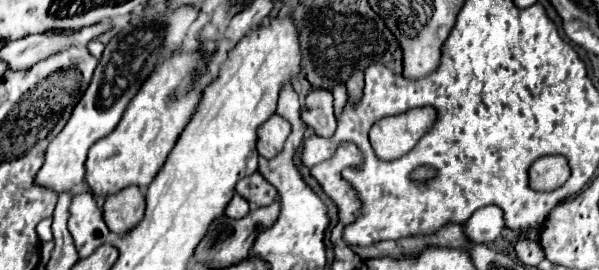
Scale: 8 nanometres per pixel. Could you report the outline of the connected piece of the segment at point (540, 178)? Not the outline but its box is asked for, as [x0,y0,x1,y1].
[530,156,570,190]

